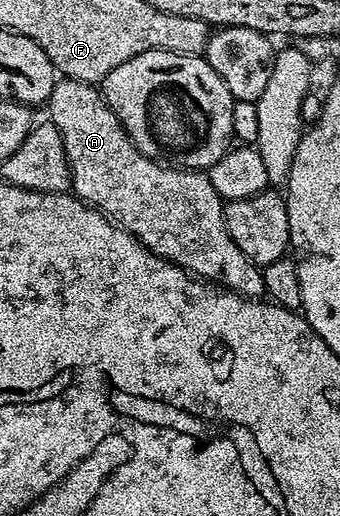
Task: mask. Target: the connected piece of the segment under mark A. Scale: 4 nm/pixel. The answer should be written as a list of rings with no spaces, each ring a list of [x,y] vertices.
[[[61,77],[56,83],[54,92],[50,92],[46,103],[46,111],[47,110],[47,117],[58,128],[58,132],[62,136],[62,144],[66,148],[66,160],[72,173],[71,193],[75,194],[77,198],[82,199],[83,202],[88,203],[89,206],[99,210],[101,214],[105,214],[107,218],[111,218],[113,223],[119,226],[121,230],[125,230],[128,234],[134,235],[151,254],[156,254],[159,258],[165,258],[167,262],[173,262],[174,265],[182,267],[186,273],[203,280],[205,283],[222,286],[225,290],[232,290],[235,294],[239,294],[241,298],[259,299],[261,295],[264,294],[264,275],[261,267],[254,265],[242,252],[242,248],[238,248],[238,244],[234,244],[234,240],[226,228],[226,220],[224,219],[226,202],[220,197],[220,194],[214,190],[214,186],[211,180],[208,179],[207,173],[198,170],[177,168],[155,158],[147,158],[145,154],[138,152],[138,148],[132,143],[130,136],[124,130],[124,125],[116,119],[114,112],[106,104],[103,93],[101,93],[93,83],[79,82],[73,78]]]

